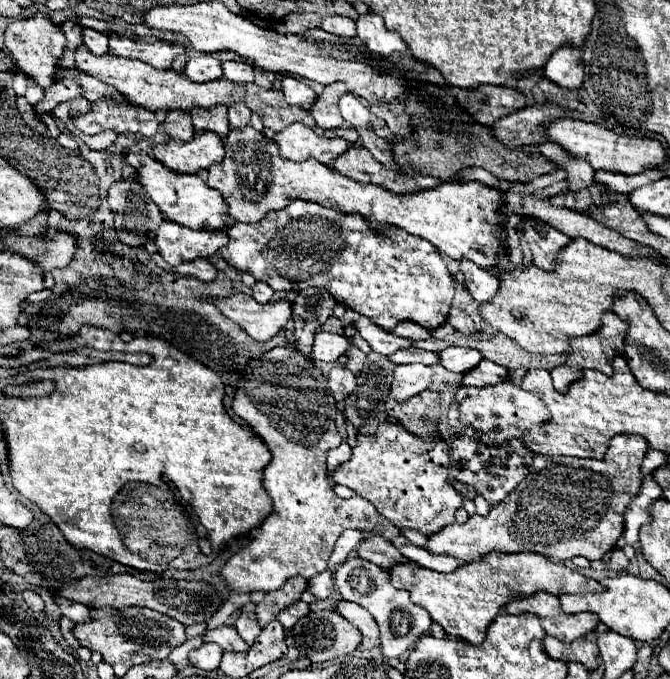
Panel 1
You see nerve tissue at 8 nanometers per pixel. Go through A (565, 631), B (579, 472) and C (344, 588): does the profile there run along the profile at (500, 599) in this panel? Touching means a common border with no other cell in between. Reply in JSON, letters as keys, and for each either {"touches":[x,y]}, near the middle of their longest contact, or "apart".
{"A":{"touches":[531,595]},"B":{"touches":[512,553]},"C":{"touches":[409,596]}}

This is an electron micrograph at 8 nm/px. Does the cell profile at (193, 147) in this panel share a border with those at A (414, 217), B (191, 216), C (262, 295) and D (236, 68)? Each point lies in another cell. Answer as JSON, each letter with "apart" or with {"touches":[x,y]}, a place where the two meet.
{"A":{"touches":[222,159]},"B":{"touches":[172,171]},"C":"apart","D":"apart"}

